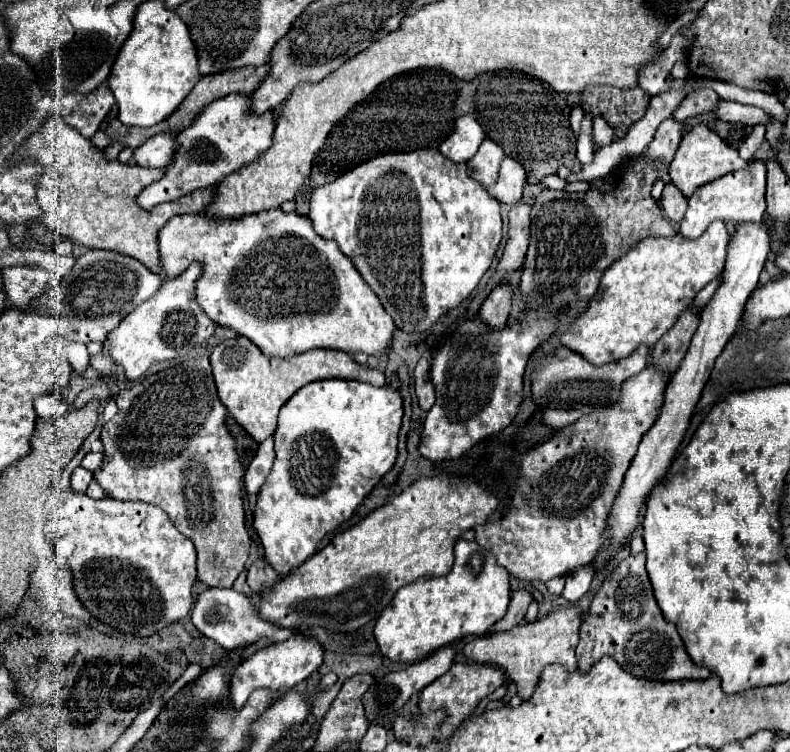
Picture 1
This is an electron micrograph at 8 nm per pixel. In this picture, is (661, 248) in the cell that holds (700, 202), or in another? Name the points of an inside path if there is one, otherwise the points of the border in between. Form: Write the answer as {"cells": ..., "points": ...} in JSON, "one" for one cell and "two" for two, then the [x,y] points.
{"cells":"two","points":[[677,234],[682,236],[683,240],[696,240],[706,232],[706,229],[714,221],[724,222]]}

